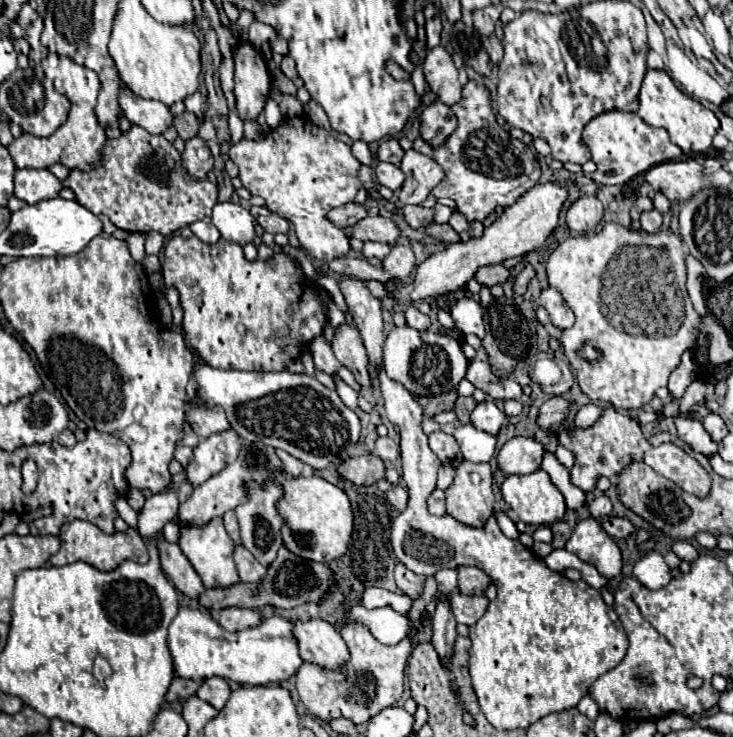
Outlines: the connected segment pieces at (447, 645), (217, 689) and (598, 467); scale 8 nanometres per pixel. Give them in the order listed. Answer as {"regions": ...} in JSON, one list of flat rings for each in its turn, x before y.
{"regions":[[[447,598,441,600,437,604,435,616,433,616,433,646,439,652,439,656,447,662,447,658,453,652,453,642,457,638,457,630,455,630,455,618,449,610,449,602]],[[209,678,201,684,201,688,197,690,197,696,201,700,209,702,215,710,221,710,231,696,231,688,229,688,227,680,223,680,223,678]],[[607,408,603,412,603,416,593,426,589,426,585,430,575,428,573,434,567,440,567,446,575,454,575,466,571,470,571,482,575,486,579,486,581,490,591,492,595,488,597,478,605,476,609,480,615,480,615,476,627,464,631,464,633,460,643,460,645,452,649,450,651,444,645,440,645,436,641,434,639,424,635,420,615,412,613,408]]]}

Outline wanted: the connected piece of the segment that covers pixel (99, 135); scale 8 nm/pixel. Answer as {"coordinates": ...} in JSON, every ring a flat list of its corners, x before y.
{"coordinates":[[49,53,42,60,41,67,47,76,45,76,45,80,53,82,53,86,57,86,57,90,71,100,69,118,49,138,27,136,27,144,25,144,25,134,21,138,15,138,9,144,9,154,13,156,13,162,15,162,17,168,49,168,51,164,59,162,59,164,63,164,67,168,87,170,95,162,99,162,99,150,107,140,105,130,101,128,101,124,97,120,97,114,95,114,97,94,99,94,99,78,97,78,97,74,93,70,87,70,85,66,79,66,77,62,75,64,75,60,69,60,68,57,56,53]]}

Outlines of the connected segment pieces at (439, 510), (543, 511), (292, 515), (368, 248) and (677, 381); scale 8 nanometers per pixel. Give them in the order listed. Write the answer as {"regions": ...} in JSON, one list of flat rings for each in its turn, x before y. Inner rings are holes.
{"regions":[[[433,490,433,494,429,496,429,512,435,516,443,516,445,514,445,492,443,490]],[[545,470,505,476,501,496,519,518,531,526,553,524,565,514,563,494,553,486]],[[321,476,285,478,283,488,285,496,277,500,277,510,283,518,281,536,285,548,301,558,327,564,343,556,353,532,353,512,345,492]],[[365,242,365,246,363,246,363,256,365,256,365,258,375,256,375,258,383,260,383,258,389,254,389,250,391,250,389,244,383,244,383,242]],[[687,350,687,352,683,354,681,364,673,370,673,374,671,374,671,378,669,378,669,384,667,384,667,388,669,388,673,400,681,400,681,398,683,398,687,386,689,386,691,380,693,380,693,378,691,378,693,368,695,368,695,364,693,364,693,354,691,354,691,350]]]}

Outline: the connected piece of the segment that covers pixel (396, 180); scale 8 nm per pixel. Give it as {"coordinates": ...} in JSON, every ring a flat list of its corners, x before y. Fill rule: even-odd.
{"coordinates":[[379,162,379,166,375,168,375,176,381,186,387,186,391,190,399,190,405,182,405,174,401,172,401,168,389,162]]}

